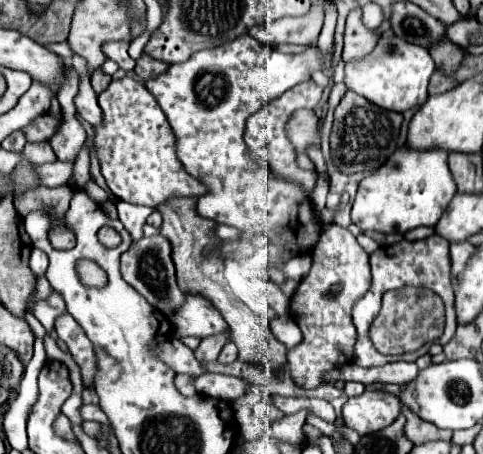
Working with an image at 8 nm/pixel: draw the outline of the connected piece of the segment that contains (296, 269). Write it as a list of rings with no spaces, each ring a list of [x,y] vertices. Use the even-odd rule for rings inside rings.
[[[300,255],[300,257],[290,259],[290,261],[286,263],[284,271],[286,271],[286,275],[288,275],[290,279],[300,281],[300,279],[310,271],[310,267],[312,267],[312,255]]]

